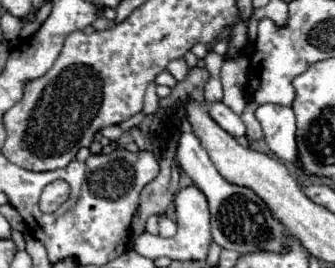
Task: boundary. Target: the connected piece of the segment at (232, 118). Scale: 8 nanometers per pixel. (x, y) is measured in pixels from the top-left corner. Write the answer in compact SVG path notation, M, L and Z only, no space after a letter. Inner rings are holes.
M214 103L214 105L208 109L208 113L210 113L210 117L212 117L224 131L228 131L230 135L234 135L234 137L242 137L242 135L244 135L244 131L246 131L244 121L242 121L236 113L232 113L224 103Z

